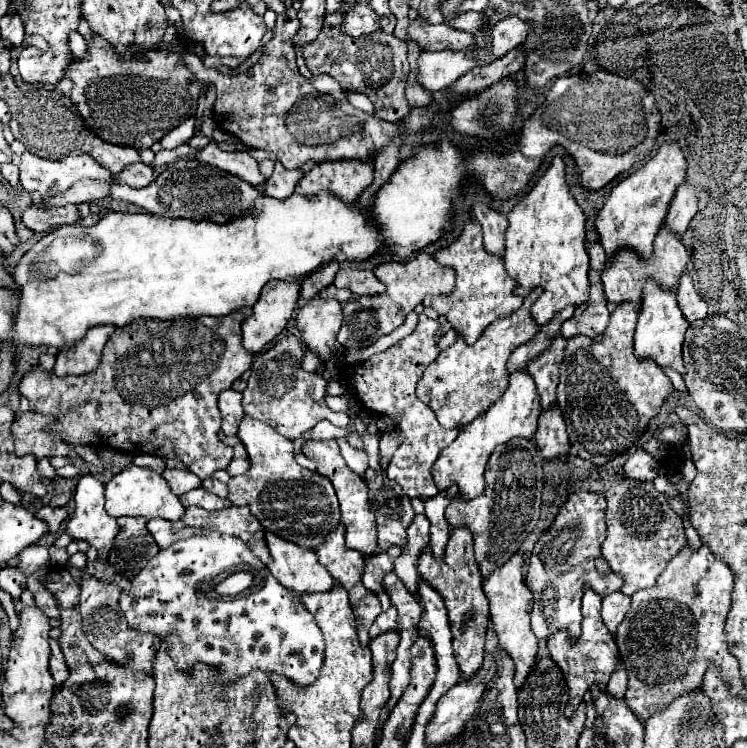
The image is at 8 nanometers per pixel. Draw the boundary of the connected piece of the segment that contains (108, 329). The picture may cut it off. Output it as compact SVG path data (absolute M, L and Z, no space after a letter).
M95 326L87 330L79 346L71 346L71 350L59 350L55 374L57 376L67 376L67 374L81 376L81 374L93 372L99 366L101 350L113 332L115 332L113 326Z

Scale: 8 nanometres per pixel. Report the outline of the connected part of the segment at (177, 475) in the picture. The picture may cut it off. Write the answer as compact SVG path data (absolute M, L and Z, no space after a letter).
M165 470L161 476L167 480L167 484L171 484L173 492L177 496L181 496L181 494L185 494L191 488L197 488L201 484L201 480L189 470Z

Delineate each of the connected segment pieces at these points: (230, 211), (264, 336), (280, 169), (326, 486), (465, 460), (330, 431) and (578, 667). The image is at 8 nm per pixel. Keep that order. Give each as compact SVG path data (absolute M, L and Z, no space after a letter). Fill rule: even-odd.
M187 158L187 160L177 160L175 164L167 166L157 178L155 182L151 182L145 188L129 188L129 186L119 186L113 184L111 188L111 198L113 200L125 200L131 204L137 204L141 208L145 208L145 212L149 214L157 214L157 216L171 216L171 218L193 218L193 220L211 220L217 224L225 224L233 218L239 218L243 214L249 212L249 206L253 204L255 198L259 198L261 192L257 188L253 188L251 184L247 184L245 180L219 170L215 166L203 164L195 158Z
M269 282L263 286L259 300L253 306L253 314L243 320L243 348L249 354L259 354L291 318L299 298L297 282Z
M275 162L275 172L273 176L265 182L263 186L263 192L271 198L289 198L293 192L295 192L295 186L297 182L303 178L303 172L301 170L287 170L283 164Z
M245 416L239 424L239 440L245 444L251 468L243 476L229 480L229 502L235 506L249 506L251 514L273 532L275 536L289 540L307 550L315 550L323 538L339 524L339 502L331 482L317 474L301 468L295 462L295 446L291 440L279 436L265 422Z
M513 372L509 378L509 388L505 390L503 398L495 402L487 410L487 414L479 416L475 422L461 428L455 442L447 446L443 454L437 458L431 474L439 486L439 492L445 492L447 488L457 486L459 496L467 500L483 494L485 490L483 472L493 450L501 444L507 444L511 438L533 438L537 430L539 414L541 414L541 402L539 402L539 394L533 378L529 376L529 372Z
M321 420L317 422L313 428L311 428L311 438L313 440L331 440L331 438L345 438L348 435L348 428L337 428L333 426L331 422L327 420Z
M589 588L583 594L583 632L581 632L581 638L577 640L577 644L571 644L565 632L557 632L555 636L549 638L547 646L551 650L551 660L559 666L559 670L567 682L567 688L569 688L569 700L567 700L567 708L565 708L565 712L569 716L575 712L575 708L583 700L585 692L589 692L593 684L607 686L611 674L619 666L619 652L615 646L615 638L601 620L601 596Z

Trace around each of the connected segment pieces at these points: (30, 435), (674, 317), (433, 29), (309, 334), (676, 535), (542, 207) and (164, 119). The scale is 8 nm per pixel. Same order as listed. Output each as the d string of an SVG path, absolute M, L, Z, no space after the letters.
M37 412L19 414L19 418L11 426L15 454L19 456L31 454L35 456L35 460L53 458L53 456L69 456L71 452L69 444L65 444L55 432L45 430L53 422L55 418L43 416Z
M649 280L643 288L643 306L639 310L639 322L635 330L635 356L639 360L653 360L661 368L673 368L675 372L683 374L683 360L681 360L681 346L687 332L687 322L677 306L677 298L673 290L663 290L653 280Z
M423 18L409 22L407 32L411 40L419 42L419 46L429 52L463 50L463 46L471 46L471 38L473 38L471 32L449 28L445 22L433 26L433 24L427 24Z
M311 298L299 308L297 328L307 350L315 352L321 360L329 360L343 354L337 342L337 332L341 326L341 304L337 300Z
M633 478L613 482L607 490L607 540L601 550L611 570L623 576L623 594L633 596L637 590L655 586L659 574L685 544L683 518L671 510L669 498L657 492L653 482L639 482Z
M553 160L545 176L527 192L509 212L505 270L517 282L517 296L527 296L531 288L543 288L543 294L531 307L537 326L545 326L567 306L579 306L589 298L589 256L585 252L585 216L573 200L565 182L565 164Z
M95 36L83 62L73 60L65 78L55 88L73 100L87 126L101 140L141 150L151 148L183 120L193 118L197 100L209 86L199 82L187 70L183 56L171 50L151 50L147 58L123 62L101 36Z

